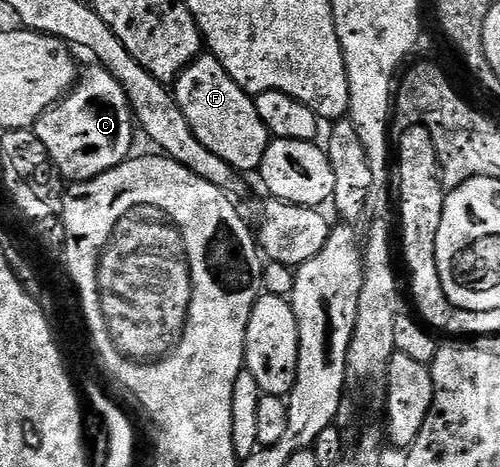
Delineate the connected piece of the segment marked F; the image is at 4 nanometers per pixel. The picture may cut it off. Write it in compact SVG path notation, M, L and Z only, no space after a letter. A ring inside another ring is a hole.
M201 55L176 78L174 82L174 96L178 107L182 107L182 115L186 115L186 123L190 123L190 131L198 135L198 143L209 151L214 151L218 159L226 159L230 167L234 167L241 175L255 174L259 170L262 159L268 150L270 134L266 123L258 115L255 100L222 67L218 58L211 55Z

